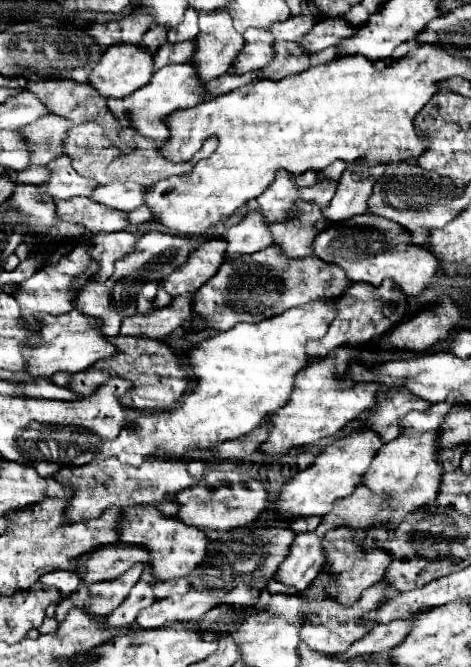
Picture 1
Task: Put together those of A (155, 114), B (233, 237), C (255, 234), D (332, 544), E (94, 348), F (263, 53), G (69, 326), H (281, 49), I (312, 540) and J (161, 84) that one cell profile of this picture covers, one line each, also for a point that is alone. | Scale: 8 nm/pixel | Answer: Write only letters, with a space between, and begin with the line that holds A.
A J
B C
D
E G
F
H
I

